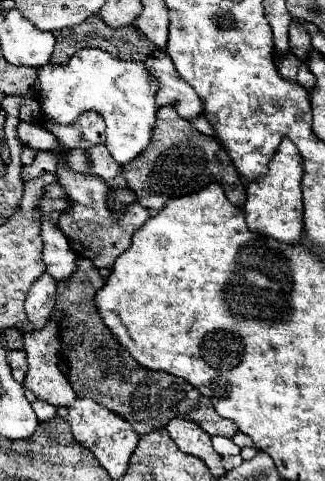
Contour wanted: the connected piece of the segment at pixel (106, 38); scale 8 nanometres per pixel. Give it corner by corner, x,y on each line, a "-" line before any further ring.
89,16
83,24
75,26
75,28
65,28
61,32
55,32
55,40
57,40
57,44
55,44
55,52
51,56
51,64
65,64
77,50
83,50
83,48
101,48
121,60
145,60
157,52
157,46
139,28
125,26
125,28
113,30
101,20
101,16

